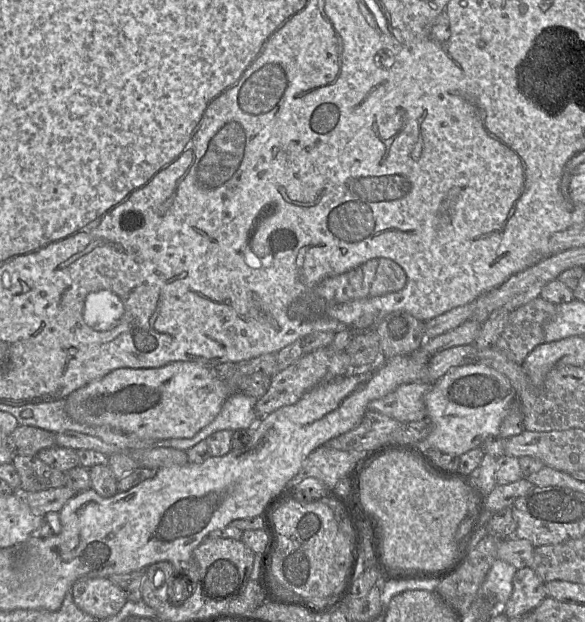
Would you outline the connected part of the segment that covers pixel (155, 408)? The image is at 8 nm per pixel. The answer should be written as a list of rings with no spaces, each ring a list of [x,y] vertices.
[[[177,361],[159,368],[120,368],[113,370],[104,377],[92,381],[86,386],[72,392],[64,400],[67,414],[78,423],[89,426],[109,427],[126,434],[134,434],[145,441],[159,441],[173,438],[189,439],[194,437],[200,430],[209,425],[216,418],[229,396],[226,383],[219,379],[213,366],[203,365],[197,362]]]

